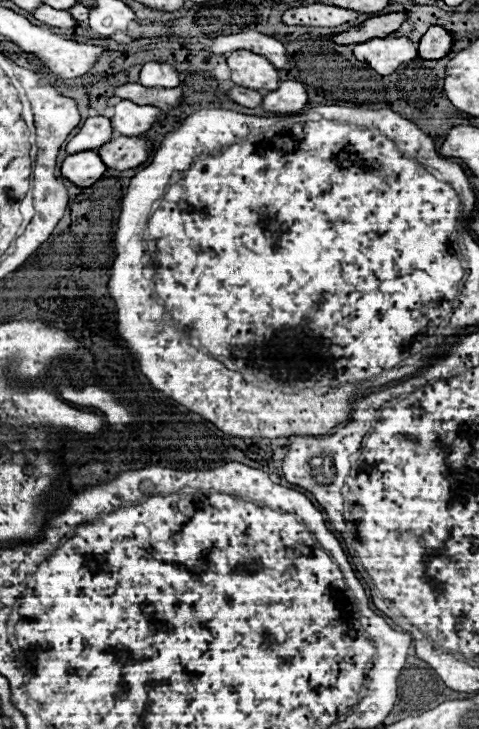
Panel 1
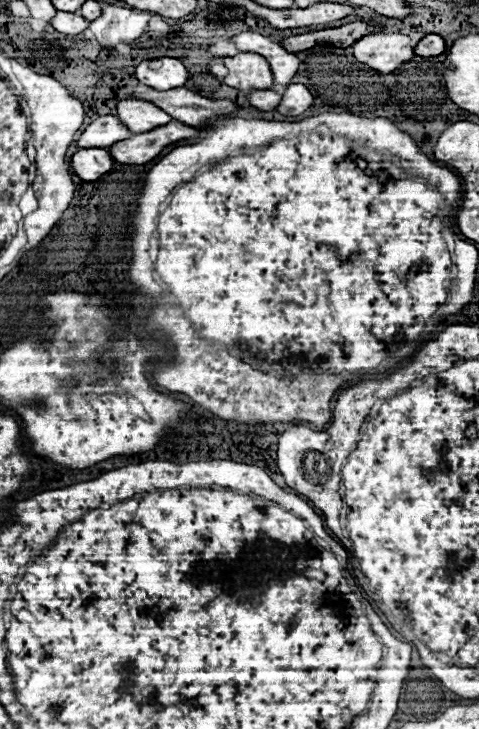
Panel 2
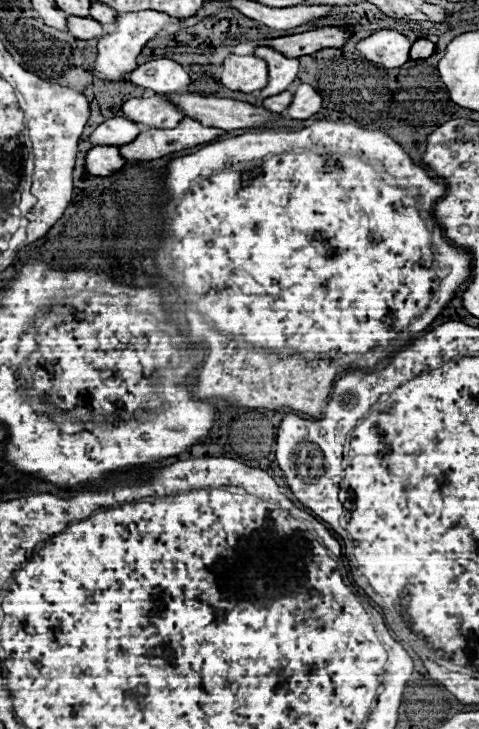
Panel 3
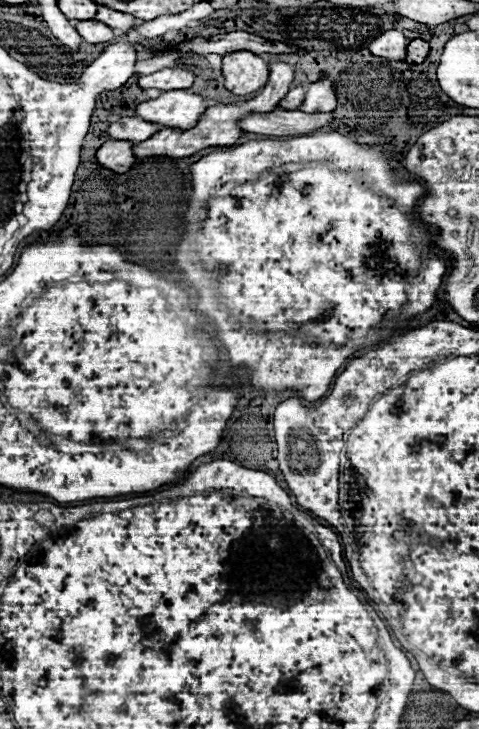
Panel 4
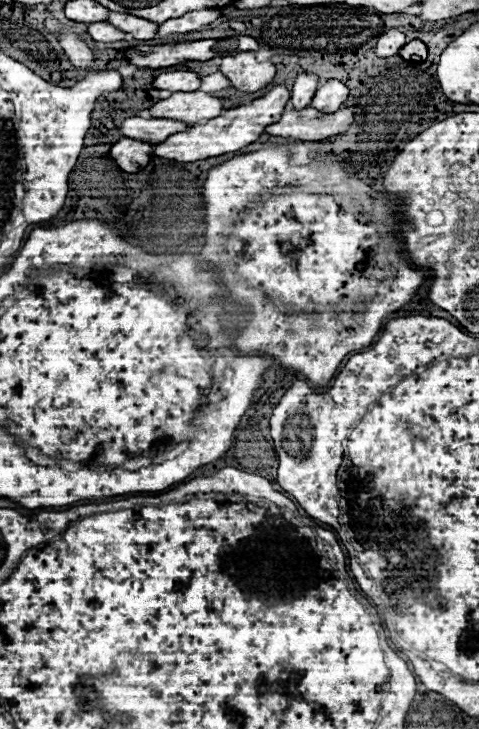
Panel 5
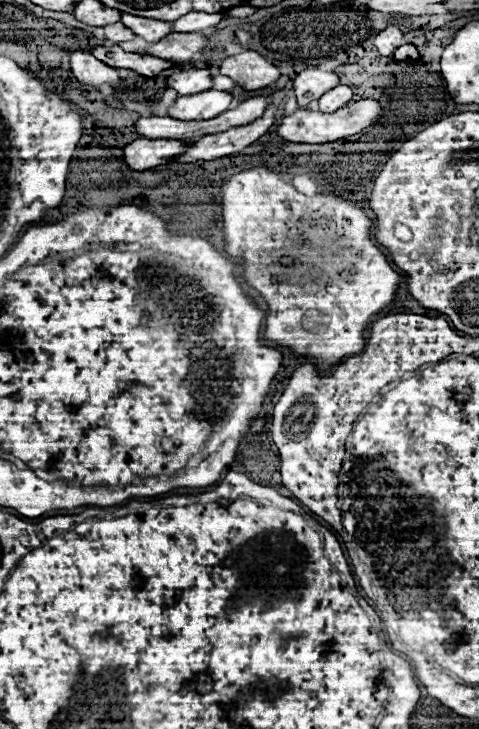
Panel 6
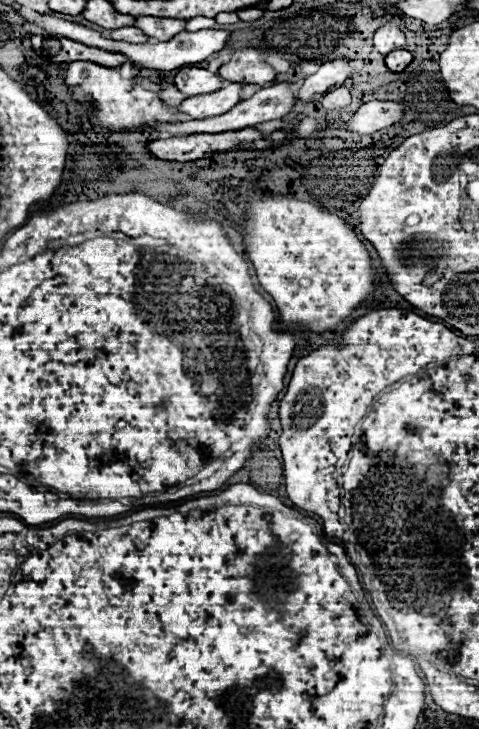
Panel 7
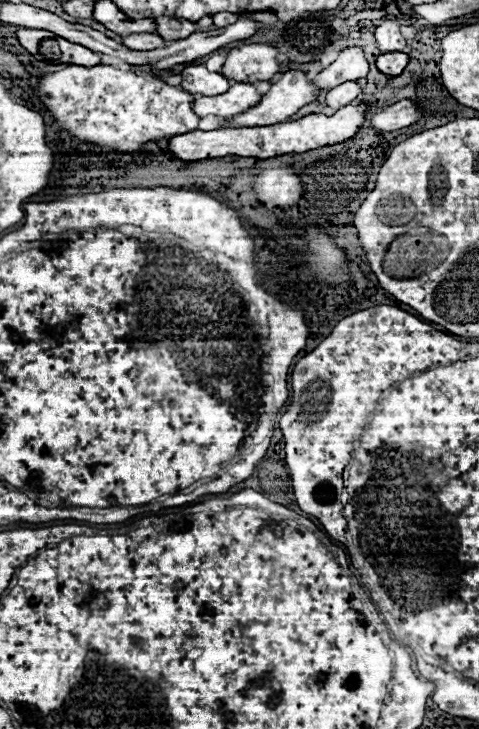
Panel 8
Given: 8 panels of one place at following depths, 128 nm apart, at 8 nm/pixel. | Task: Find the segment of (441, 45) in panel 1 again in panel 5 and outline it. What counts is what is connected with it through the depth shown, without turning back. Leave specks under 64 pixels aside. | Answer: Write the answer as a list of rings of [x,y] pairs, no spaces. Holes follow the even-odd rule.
[[[420,40],[408,42],[408,44],[402,48],[402,52],[400,52],[400,56],[402,56],[404,60],[414,60],[414,62],[424,62],[424,60],[426,60],[426,54],[428,54],[426,44],[420,42]]]

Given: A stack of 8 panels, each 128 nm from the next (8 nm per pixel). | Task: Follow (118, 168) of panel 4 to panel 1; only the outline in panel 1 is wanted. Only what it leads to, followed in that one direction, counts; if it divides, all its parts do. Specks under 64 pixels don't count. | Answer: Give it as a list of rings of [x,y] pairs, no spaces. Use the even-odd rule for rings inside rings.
[[[94,150],[70,154],[62,162],[62,168],[60,168],[62,178],[70,180],[72,184],[76,184],[80,188],[92,186],[98,178],[102,178],[104,170],[106,170],[106,166],[102,164],[98,152],[94,152]]]

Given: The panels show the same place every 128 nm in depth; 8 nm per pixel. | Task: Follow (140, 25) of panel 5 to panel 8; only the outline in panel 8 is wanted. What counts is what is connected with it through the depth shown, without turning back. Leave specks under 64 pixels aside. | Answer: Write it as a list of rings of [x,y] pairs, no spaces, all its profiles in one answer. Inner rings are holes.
[[[158,16],[154,18],[156,22],[156,34],[162,40],[178,40],[178,38],[186,38],[194,32],[194,24],[190,20],[184,18],[170,18],[170,16]]]

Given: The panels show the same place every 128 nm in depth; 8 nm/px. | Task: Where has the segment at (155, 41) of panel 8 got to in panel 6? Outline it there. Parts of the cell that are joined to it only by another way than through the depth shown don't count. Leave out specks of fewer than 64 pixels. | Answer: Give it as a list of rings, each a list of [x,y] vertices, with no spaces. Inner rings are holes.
[[[120,22],[104,26],[104,36],[106,36],[106,40],[112,40],[112,42],[116,42],[116,44],[120,44],[120,42],[128,42],[128,40],[134,38],[134,34],[132,34],[126,26],[122,26]]]

